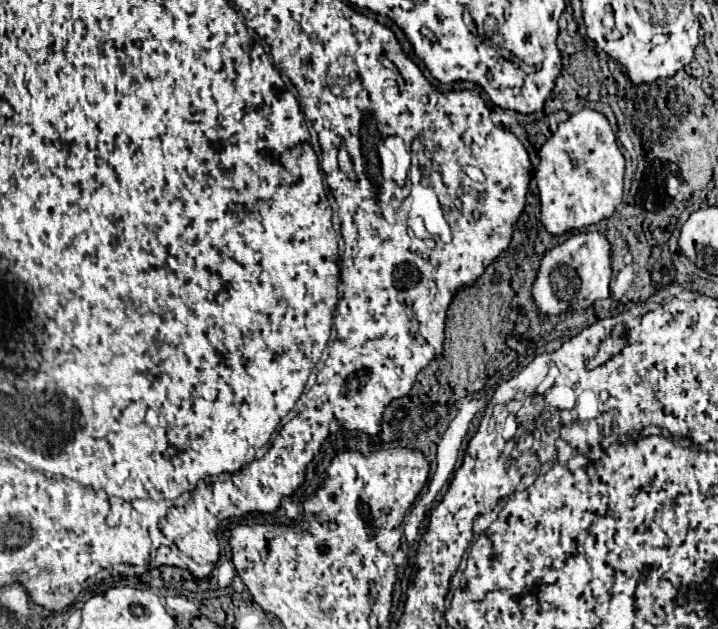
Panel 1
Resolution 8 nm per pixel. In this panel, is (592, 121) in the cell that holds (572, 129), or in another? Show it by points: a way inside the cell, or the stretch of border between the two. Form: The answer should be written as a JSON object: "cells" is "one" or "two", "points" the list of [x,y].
{"cells":"one","points":[[582,124]]}

